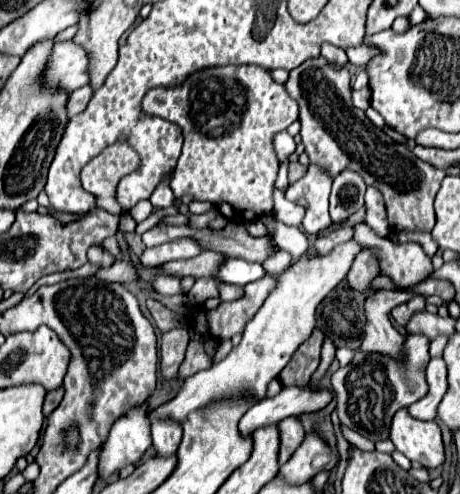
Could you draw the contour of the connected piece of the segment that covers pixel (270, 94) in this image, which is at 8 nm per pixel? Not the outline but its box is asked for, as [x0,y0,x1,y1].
[142,66,298,222]

